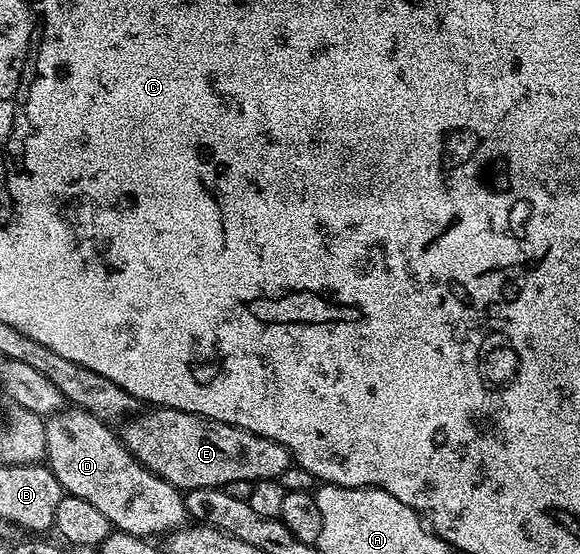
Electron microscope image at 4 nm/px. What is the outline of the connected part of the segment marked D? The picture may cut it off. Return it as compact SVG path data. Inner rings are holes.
M65 406L61 412L55 412L53 416L47 417L44 425L48 447L46 463L51 468L54 478L58 478L67 495L83 498L84 501L91 502L99 512L106 514L113 529L135 536L156 538L152 536L163 537L185 523L186 513L181 489L158 478L158 474L146 470L146 466L142 466L136 461L134 454L130 454L130 450L117 433L108 429L111 427L105 421L94 418L94 414L81 408Z

